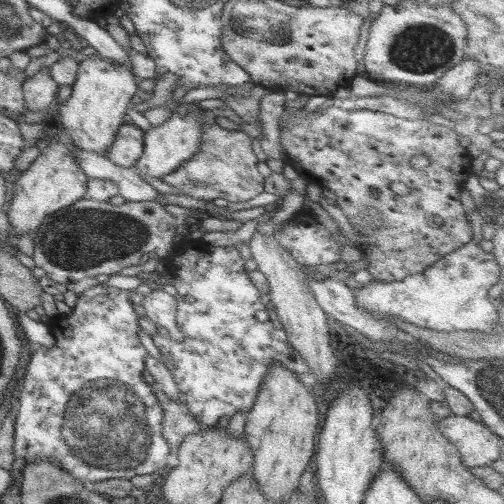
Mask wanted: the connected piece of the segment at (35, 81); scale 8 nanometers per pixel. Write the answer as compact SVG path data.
M50 67L40 68L36 74L24 81L25 105L32 112L47 109L55 100L58 86L50 76L50 69Z

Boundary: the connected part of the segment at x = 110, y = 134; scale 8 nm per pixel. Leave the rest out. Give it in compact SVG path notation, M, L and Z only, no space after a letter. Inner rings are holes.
M98 54L80 61L77 77L72 83L72 94L66 102L59 105L55 118L57 125L79 150L104 157L114 143L119 126L124 124L122 120L131 105L130 99L139 89L138 82L130 64L107 61Z

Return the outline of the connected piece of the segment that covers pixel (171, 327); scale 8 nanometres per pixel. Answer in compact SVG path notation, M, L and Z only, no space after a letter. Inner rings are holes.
M154 290L144 297L141 304L146 311L146 318L152 320L157 327L165 328L170 338L182 341L182 335L177 329L177 300L164 290Z

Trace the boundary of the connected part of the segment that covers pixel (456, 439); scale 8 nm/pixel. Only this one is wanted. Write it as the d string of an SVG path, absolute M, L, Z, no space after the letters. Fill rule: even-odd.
M450 415L439 419L437 427L442 435L454 445L468 468L488 466L499 459L502 440L484 423L466 416Z

